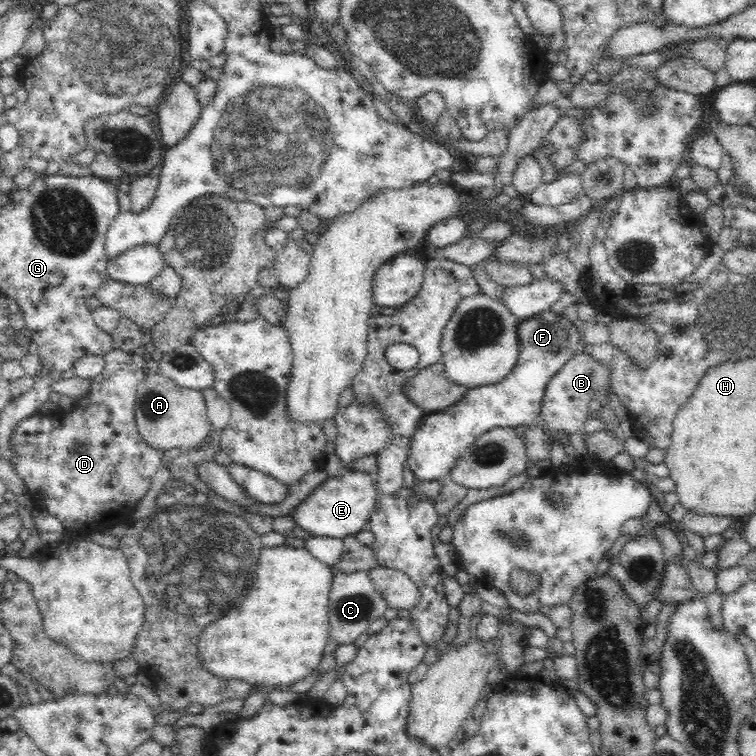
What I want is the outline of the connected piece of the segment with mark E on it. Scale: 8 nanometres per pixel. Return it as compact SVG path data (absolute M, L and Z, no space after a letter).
M347 470L335 477L327 477L291 513L296 526L308 531L310 535L343 539L356 535L366 528L370 515L376 508L377 488L374 487L372 470Z

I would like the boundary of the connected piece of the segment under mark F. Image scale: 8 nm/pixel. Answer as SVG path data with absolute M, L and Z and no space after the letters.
M550 311L520 320L519 355L508 376L497 384L475 387L462 400L426 414L412 435L406 463L417 481L448 477L459 456L479 437L496 427L515 428L537 424L544 429L540 416L546 386L560 368L580 352L580 333L573 322Z

